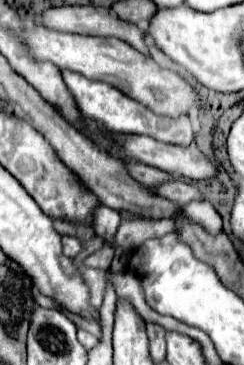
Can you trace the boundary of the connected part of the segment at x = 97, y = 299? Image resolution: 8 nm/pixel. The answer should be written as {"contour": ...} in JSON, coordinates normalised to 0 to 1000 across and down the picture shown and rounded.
{"contour":[[[328,732],[328,737],[336,737],[336,764],[369,792],[369,836],[385,852],[402,852],[426,825],[426,797],[434,797],[426,742],[377,737],[377,732]]]}

